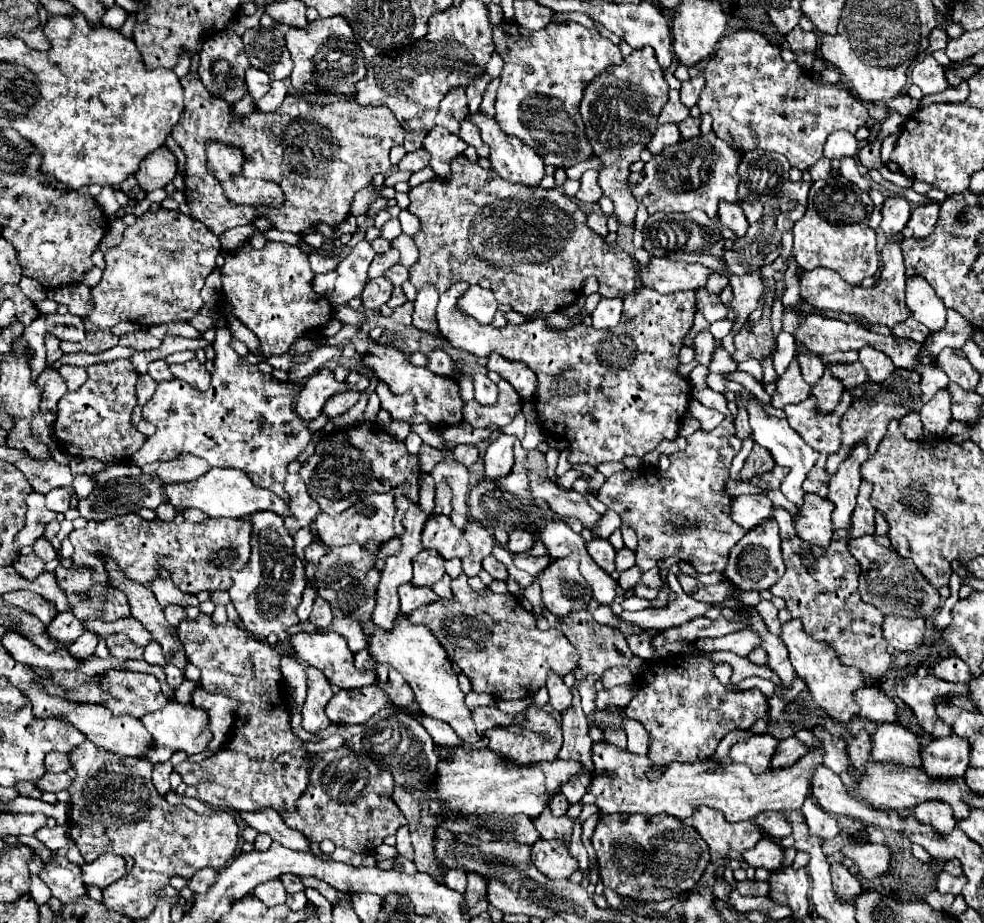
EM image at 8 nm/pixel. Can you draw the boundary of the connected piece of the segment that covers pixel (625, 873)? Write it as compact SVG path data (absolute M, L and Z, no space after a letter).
M601 815L591 837L597 853L599 877L603 885L635 901L663 901L679 897L699 883L709 865L709 847L701 835L669 815Z

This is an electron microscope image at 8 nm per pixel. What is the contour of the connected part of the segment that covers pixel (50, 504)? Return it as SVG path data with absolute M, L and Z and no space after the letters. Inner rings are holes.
M59 487L59 489L51 489L47 495L47 509L51 511L67 511L69 509L69 499L71 499L71 487Z

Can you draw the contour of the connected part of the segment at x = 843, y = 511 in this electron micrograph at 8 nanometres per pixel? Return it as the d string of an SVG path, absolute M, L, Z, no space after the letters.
M857 443L829 481L827 499L835 505L833 531L849 527L849 519L855 509L857 489L861 483L861 463L867 461L867 457L869 457L869 449L865 449L865 443Z

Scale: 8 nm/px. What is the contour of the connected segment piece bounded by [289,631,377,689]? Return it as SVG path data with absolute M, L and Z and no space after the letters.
M319 631L319 633L297 633L289 639L291 653L301 665L311 665L317 667L325 673L325 677L337 685L339 689L357 689L363 685L373 685L377 675L373 671L359 671L353 665L353 653L349 651L345 639L341 639L333 631Z

